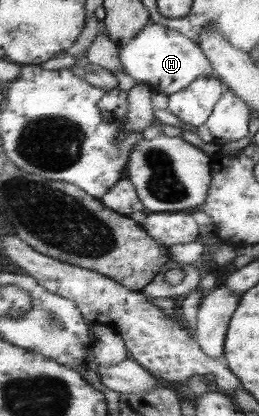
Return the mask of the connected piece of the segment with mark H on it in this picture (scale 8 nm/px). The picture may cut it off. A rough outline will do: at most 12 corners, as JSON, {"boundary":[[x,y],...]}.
{"boundary":[[153,21],[120,59],[167,96],[219,78],[198,42]]}

